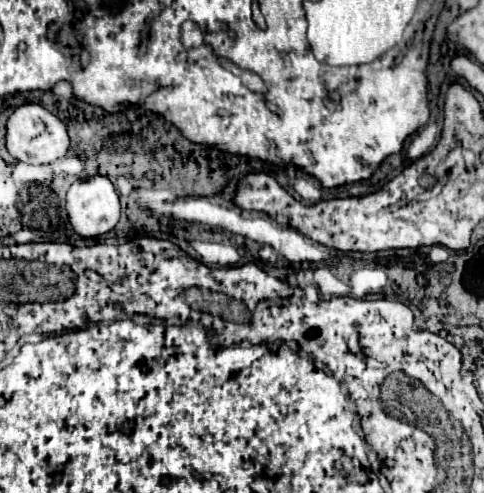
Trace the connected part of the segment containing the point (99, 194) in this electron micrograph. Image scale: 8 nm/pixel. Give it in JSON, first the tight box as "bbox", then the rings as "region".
{"bbox":[66,177,120,237],"region":[[[108,177],[82,187],[82,197],[68,197],[66,211],[72,229],[80,237],[98,237],[116,227],[120,219],[120,201]]]}

